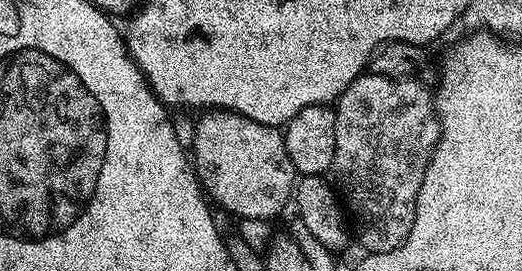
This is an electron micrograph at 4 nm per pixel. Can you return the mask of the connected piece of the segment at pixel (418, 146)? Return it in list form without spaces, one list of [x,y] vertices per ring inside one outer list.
[[[363,72],[336,99],[336,152],[330,165],[332,182],[349,217],[358,225],[358,242],[363,251],[387,254],[400,244],[412,230],[416,218],[417,196],[424,183],[425,170],[441,134],[435,110],[435,99],[413,78],[387,78],[384,74]]]

